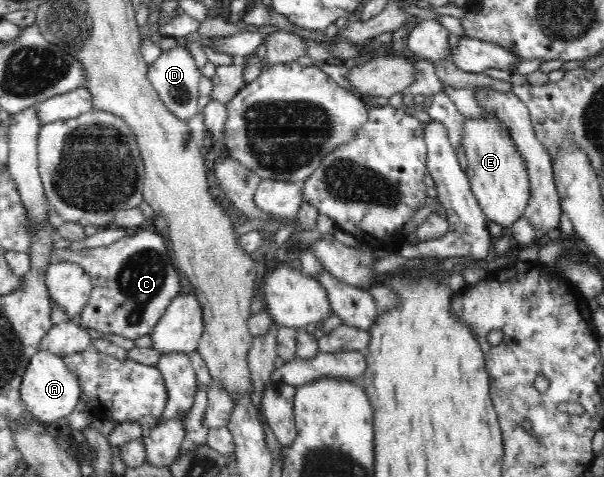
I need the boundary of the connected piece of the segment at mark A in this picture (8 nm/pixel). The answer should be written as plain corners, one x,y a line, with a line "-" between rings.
39,350
31,357
21,382
20,394
28,413
43,425
57,422
73,413
74,409
81,408
81,388
77,376
69,371
61,357
47,350

